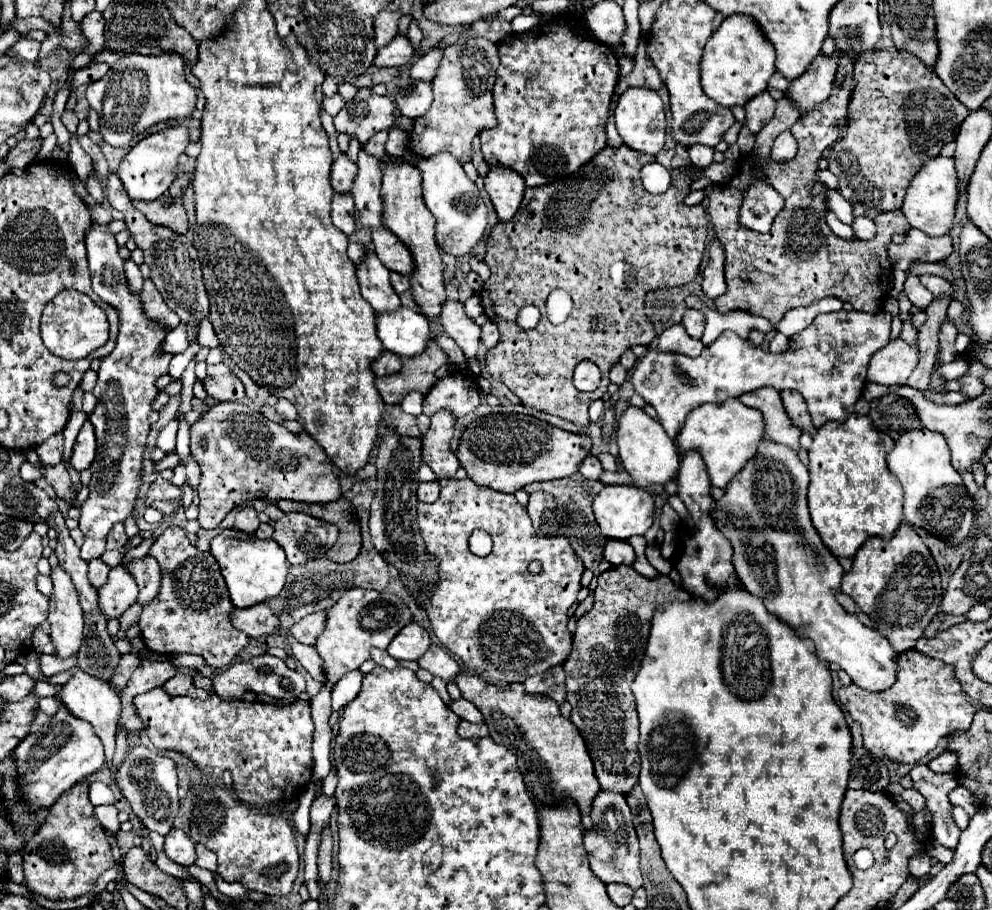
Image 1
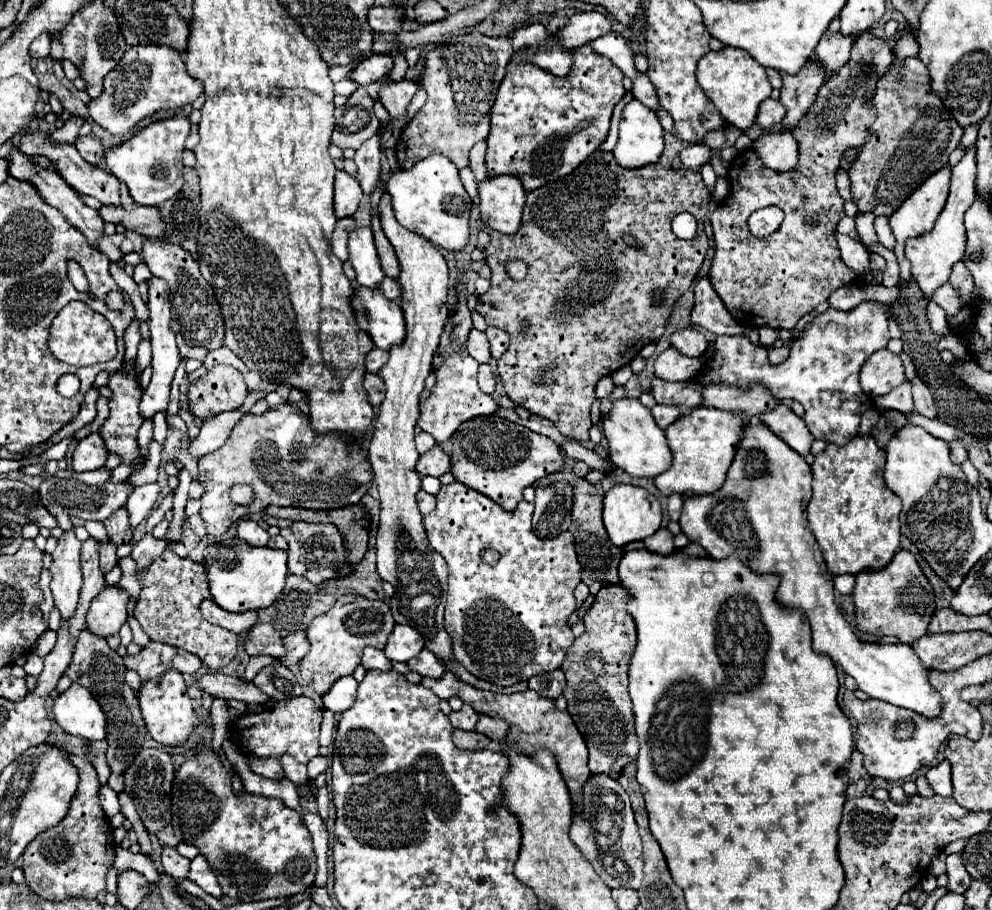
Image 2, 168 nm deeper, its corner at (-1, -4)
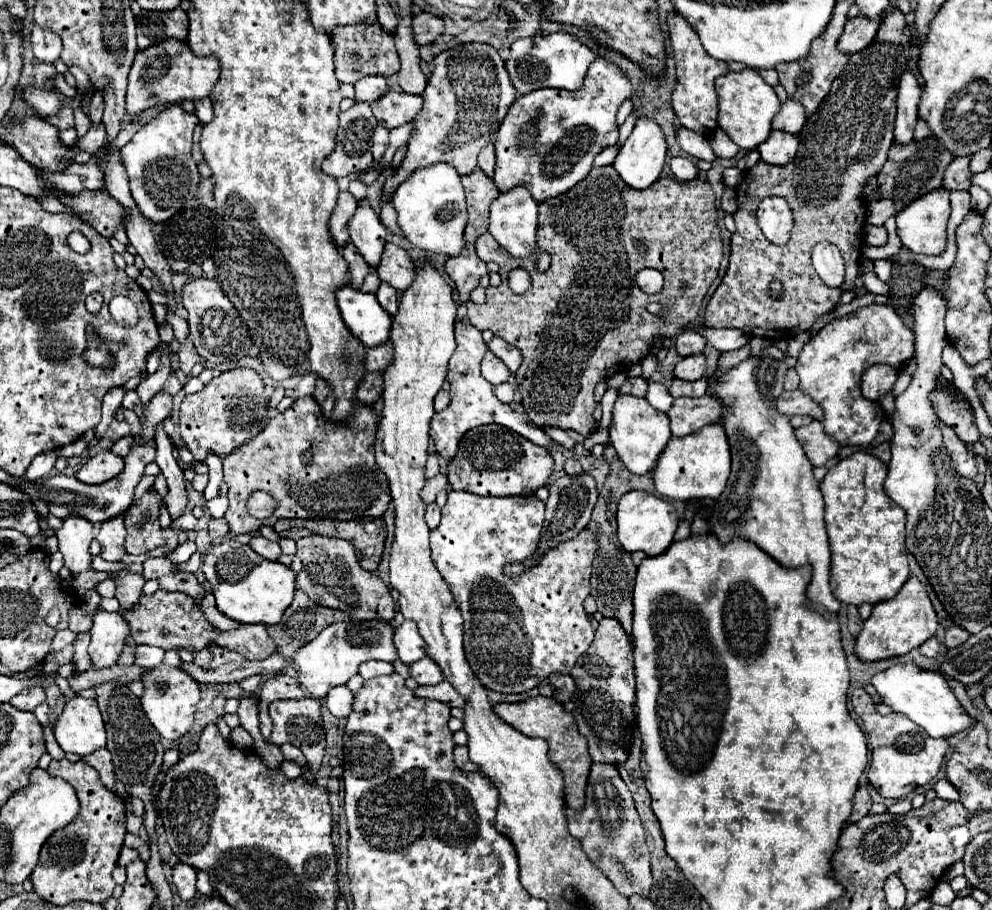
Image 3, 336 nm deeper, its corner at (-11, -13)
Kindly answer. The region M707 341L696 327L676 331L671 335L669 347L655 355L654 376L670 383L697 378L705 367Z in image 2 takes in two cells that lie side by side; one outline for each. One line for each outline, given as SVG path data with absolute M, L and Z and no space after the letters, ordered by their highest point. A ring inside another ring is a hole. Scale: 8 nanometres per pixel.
M690 326L671 335L670 345L690 358L705 358L707 341L698 328Z
M671 345L655 357L654 376L670 383L693 380L705 367L705 358L690 358Z

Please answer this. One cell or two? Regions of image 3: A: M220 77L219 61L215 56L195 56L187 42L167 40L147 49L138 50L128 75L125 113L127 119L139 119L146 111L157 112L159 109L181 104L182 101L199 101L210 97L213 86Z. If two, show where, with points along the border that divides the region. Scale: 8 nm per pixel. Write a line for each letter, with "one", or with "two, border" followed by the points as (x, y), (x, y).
A: one

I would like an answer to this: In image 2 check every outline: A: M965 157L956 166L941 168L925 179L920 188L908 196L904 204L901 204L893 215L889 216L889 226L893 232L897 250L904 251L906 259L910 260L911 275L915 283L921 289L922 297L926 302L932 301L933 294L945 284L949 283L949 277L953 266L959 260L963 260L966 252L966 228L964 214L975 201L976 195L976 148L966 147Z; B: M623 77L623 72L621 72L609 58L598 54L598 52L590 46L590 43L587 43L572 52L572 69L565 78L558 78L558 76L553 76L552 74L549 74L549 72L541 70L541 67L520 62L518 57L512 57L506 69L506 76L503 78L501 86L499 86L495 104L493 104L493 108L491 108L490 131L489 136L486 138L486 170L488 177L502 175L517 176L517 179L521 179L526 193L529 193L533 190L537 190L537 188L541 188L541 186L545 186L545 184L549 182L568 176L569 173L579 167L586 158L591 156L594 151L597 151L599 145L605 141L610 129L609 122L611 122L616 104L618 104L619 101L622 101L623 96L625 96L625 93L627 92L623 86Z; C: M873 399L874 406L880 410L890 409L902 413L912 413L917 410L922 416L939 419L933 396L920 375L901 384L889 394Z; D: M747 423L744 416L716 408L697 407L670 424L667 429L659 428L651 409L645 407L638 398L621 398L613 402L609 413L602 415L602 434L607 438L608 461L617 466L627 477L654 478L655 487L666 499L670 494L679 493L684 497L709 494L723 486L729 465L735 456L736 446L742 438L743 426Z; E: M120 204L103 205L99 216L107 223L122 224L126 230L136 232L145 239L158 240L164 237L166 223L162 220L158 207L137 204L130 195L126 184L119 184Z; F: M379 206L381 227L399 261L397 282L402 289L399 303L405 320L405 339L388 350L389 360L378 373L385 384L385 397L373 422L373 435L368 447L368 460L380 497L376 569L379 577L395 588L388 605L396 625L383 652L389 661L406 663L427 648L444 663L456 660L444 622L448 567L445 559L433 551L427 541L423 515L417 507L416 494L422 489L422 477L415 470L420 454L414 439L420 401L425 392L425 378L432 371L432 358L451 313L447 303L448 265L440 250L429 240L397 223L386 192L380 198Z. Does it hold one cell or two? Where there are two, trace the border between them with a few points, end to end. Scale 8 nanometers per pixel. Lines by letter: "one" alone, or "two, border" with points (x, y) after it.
A: two, border (950, 167), (949, 191), (932, 228), (921, 235), (908, 239), (904, 244), (904, 250)
B: one
C: two, border (910, 381), (911, 399), (914, 409)
D: two, border (664, 430), (671, 460), (668, 467), (654, 479)
E: one
F: two, border (396, 624), (410, 625), (423, 639), (424, 647)

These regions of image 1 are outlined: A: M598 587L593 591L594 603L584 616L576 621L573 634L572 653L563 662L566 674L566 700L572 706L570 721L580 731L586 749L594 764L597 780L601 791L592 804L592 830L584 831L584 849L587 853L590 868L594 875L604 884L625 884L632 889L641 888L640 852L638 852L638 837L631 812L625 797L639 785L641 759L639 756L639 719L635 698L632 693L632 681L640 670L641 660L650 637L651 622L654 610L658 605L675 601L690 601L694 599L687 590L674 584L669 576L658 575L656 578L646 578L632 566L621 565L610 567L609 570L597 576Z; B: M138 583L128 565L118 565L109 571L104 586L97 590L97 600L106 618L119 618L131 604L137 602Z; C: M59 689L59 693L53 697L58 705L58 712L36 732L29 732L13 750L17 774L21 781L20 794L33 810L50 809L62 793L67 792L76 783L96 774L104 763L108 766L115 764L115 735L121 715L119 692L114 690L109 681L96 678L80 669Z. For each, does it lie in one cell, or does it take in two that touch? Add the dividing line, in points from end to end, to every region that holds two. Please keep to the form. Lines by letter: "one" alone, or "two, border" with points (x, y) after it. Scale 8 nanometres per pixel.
A: two, border (601, 789), (620, 793), (624, 797)
B: one
C: two, border (57, 694), (62, 704), (74, 716), (85, 719), (93, 728), (104, 748), (105, 762)

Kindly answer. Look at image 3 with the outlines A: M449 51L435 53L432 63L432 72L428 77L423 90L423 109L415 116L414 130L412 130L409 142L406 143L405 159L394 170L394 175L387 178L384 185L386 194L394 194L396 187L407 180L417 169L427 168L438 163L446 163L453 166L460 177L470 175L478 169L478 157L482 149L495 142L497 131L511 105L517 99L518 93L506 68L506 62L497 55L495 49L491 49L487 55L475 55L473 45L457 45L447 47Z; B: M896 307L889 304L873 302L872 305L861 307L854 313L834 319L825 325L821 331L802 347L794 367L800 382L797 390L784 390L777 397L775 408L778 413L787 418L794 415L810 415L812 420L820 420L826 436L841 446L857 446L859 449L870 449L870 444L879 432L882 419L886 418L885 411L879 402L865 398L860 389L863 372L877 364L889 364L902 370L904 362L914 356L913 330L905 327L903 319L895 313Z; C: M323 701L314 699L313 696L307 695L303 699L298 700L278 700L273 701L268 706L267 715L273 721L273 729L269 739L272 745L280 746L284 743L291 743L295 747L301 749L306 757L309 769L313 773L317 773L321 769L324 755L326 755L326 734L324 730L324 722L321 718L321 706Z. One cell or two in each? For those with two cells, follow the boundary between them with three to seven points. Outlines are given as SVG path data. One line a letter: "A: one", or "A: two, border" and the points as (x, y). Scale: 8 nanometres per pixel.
A: one
B: two, border (798, 387), (820, 408), (820, 420)
C: one

